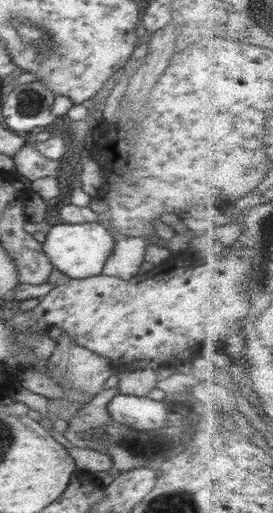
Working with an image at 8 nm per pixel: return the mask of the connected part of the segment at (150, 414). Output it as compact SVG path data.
M117 393L107 404L112 421L136 431L160 431L168 423L167 401Z

